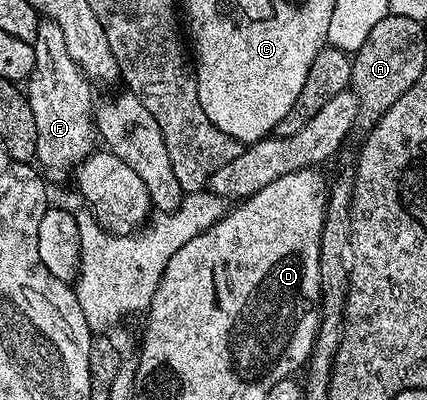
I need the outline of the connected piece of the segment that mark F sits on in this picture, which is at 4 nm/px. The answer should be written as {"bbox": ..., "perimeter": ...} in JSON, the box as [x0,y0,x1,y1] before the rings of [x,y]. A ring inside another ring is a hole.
{"bbox":[24,19,96,182],"perimeter":[[[39,19],[36,38],[32,43],[36,66],[24,91],[32,106],[32,114],[36,117],[36,164],[45,179],[53,182],[64,179],[69,172],[71,175],[95,151],[96,95],[92,81],[82,73],[80,66],[76,66],[76,62],[72,62],[72,54],[68,54],[68,45],[64,42],[64,33],[54,20]]]}

